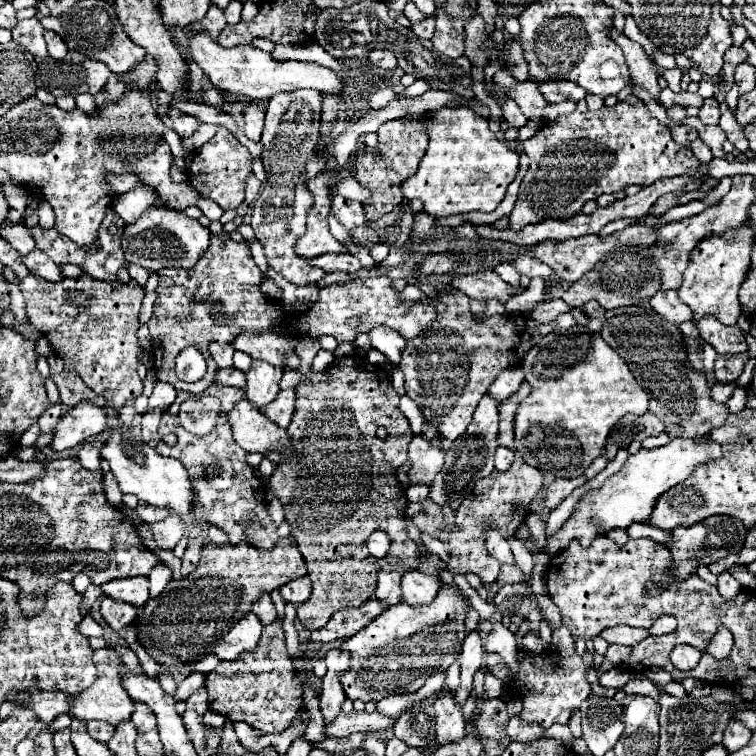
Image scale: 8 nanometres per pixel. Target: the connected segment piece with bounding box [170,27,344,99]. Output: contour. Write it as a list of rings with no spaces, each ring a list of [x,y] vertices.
[[[176,27],[170,31],[172,41],[178,41],[190,57],[200,65],[200,69],[208,75],[212,85],[216,85],[222,91],[242,95],[248,99],[270,99],[272,95],[280,91],[296,91],[296,89],[316,89],[324,95],[340,95],[344,91],[340,77],[336,71],[320,67],[316,63],[302,63],[302,61],[276,61],[270,53],[264,53],[252,45],[240,45],[240,47],[220,47],[210,39],[206,31],[202,33],[190,33],[184,27]]]

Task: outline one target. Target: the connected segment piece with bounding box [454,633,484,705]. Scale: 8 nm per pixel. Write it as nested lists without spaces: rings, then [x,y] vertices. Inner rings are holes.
[[[470,633],[464,641],[462,653],[460,653],[460,663],[462,663],[462,675],[460,675],[460,687],[454,691],[454,699],[458,705],[464,705],[472,693],[472,683],[474,683],[474,673],[476,669],[482,667],[482,639],[478,633]]]

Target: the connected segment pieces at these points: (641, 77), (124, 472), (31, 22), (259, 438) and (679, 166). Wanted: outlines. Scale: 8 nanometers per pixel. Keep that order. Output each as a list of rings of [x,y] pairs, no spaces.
[[[614,27],[608,29],[608,35],[622,47],[628,69],[630,71],[631,86],[642,87],[654,97],[660,93],[660,86],[658,84],[658,75],[654,71],[654,63],[650,61],[648,55],[644,53],[644,49],[630,41],[626,35],[622,35],[620,31],[616,31]]]
[[[122,423],[112,427],[110,437],[106,439],[104,449],[100,451],[100,457],[110,463],[110,469],[114,473],[122,493],[132,493],[140,501],[146,501],[148,505],[164,507],[178,515],[190,513],[194,491],[192,491],[192,483],[190,483],[190,477],[188,477],[184,465],[176,459],[156,455],[156,451],[152,447],[148,447],[146,443],[134,443],[134,437],[130,437],[130,433],[126,433],[126,431],[130,431],[130,429]]]
[[[36,17],[18,21],[12,29],[12,40],[22,45],[26,51],[30,51],[34,57],[44,59],[48,57],[46,53],[46,43],[44,43],[44,27]]]
[[[240,399],[228,411],[228,423],[232,427],[234,441],[244,451],[262,453],[274,463],[280,463],[290,455],[292,439],[280,425],[268,421],[268,417],[264,417],[248,399]]]
[[[630,94],[614,107],[558,115],[524,141],[522,149],[530,157],[530,167],[516,207],[510,213],[510,227],[520,231],[530,223],[546,219],[568,219],[580,213],[586,201],[602,193],[624,191],[628,185],[648,187],[658,179],[692,175],[700,165],[692,149],[674,143],[670,127],[652,117],[646,105],[642,105],[640,99]]]

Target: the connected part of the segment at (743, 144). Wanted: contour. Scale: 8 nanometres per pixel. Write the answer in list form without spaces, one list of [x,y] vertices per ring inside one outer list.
[[[724,111],[724,113],[722,113],[722,117],[720,117],[720,127],[722,127],[722,131],[728,135],[728,141],[732,141],[734,147],[736,147],[740,153],[744,153],[744,151],[748,149],[748,139],[744,137],[744,131],[742,131],[742,127],[738,125],[738,121],[736,121],[736,117],[734,117],[732,111]]]

